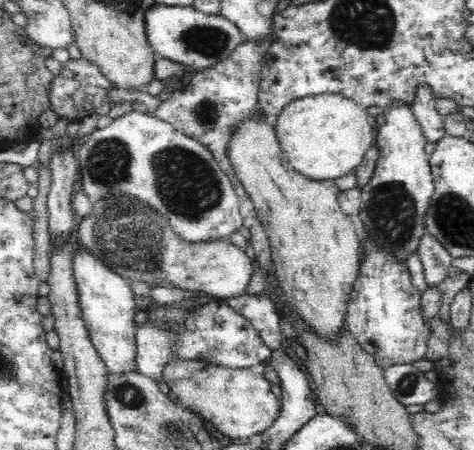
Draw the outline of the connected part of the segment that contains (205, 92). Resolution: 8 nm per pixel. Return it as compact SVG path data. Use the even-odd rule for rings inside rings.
M243 39L243 43L238 45L238 49L230 57L226 57L222 63L216 63L209 70L196 72L196 75L192 76L191 82L188 83L188 87L174 91L169 99L162 101L154 112L155 116L172 124L180 133L204 143L214 156L218 166L229 176L239 197L239 210L243 217L243 225L251 232L249 241L257 254L265 279L266 274L270 271L270 266L272 266L270 242L264 231L264 226L257 217L250 196L244 189L242 182L234 174L234 168L228 160L226 150L235 127L244 118L247 118L253 110L258 109L259 72L264 65L263 60L265 60L265 54L270 45L271 39L252 41L252 43Z

